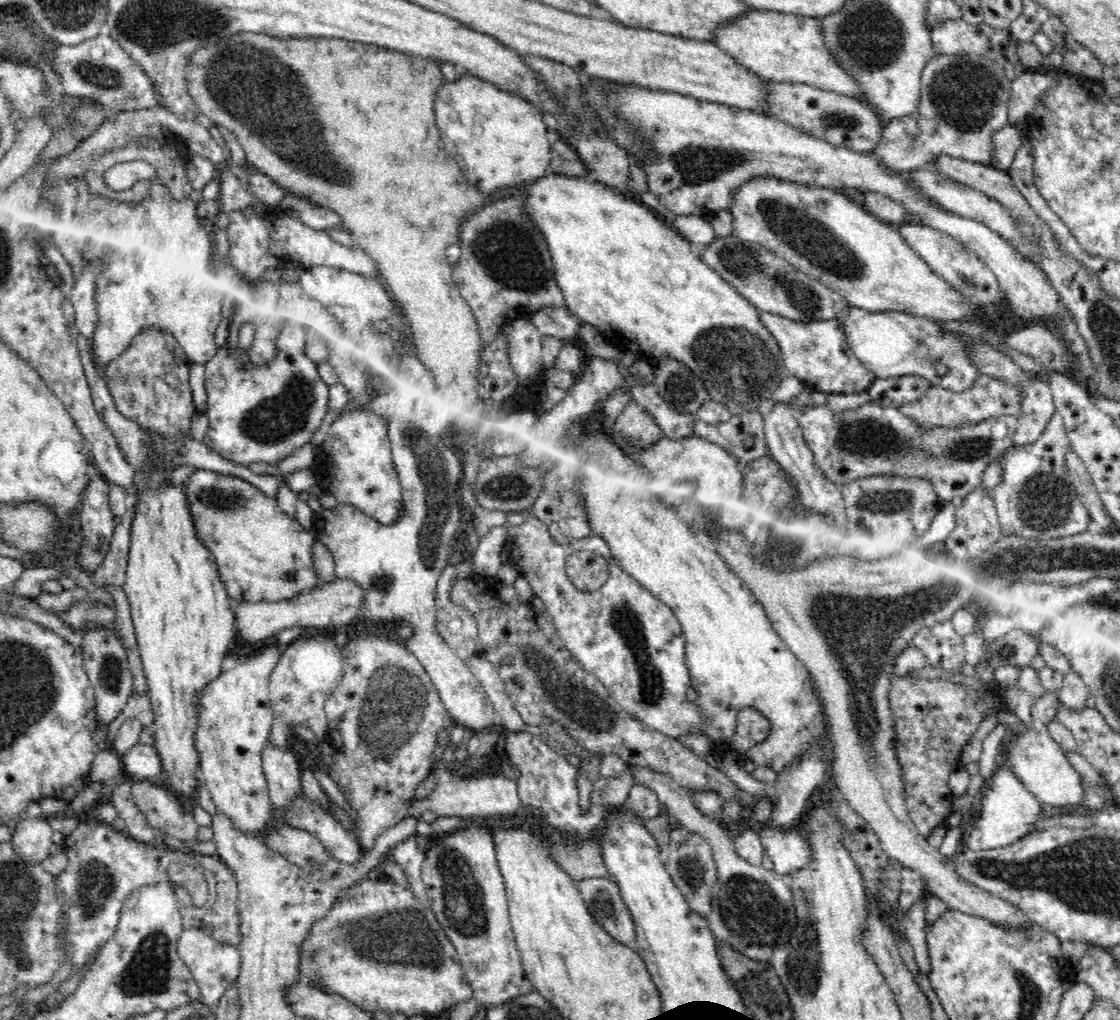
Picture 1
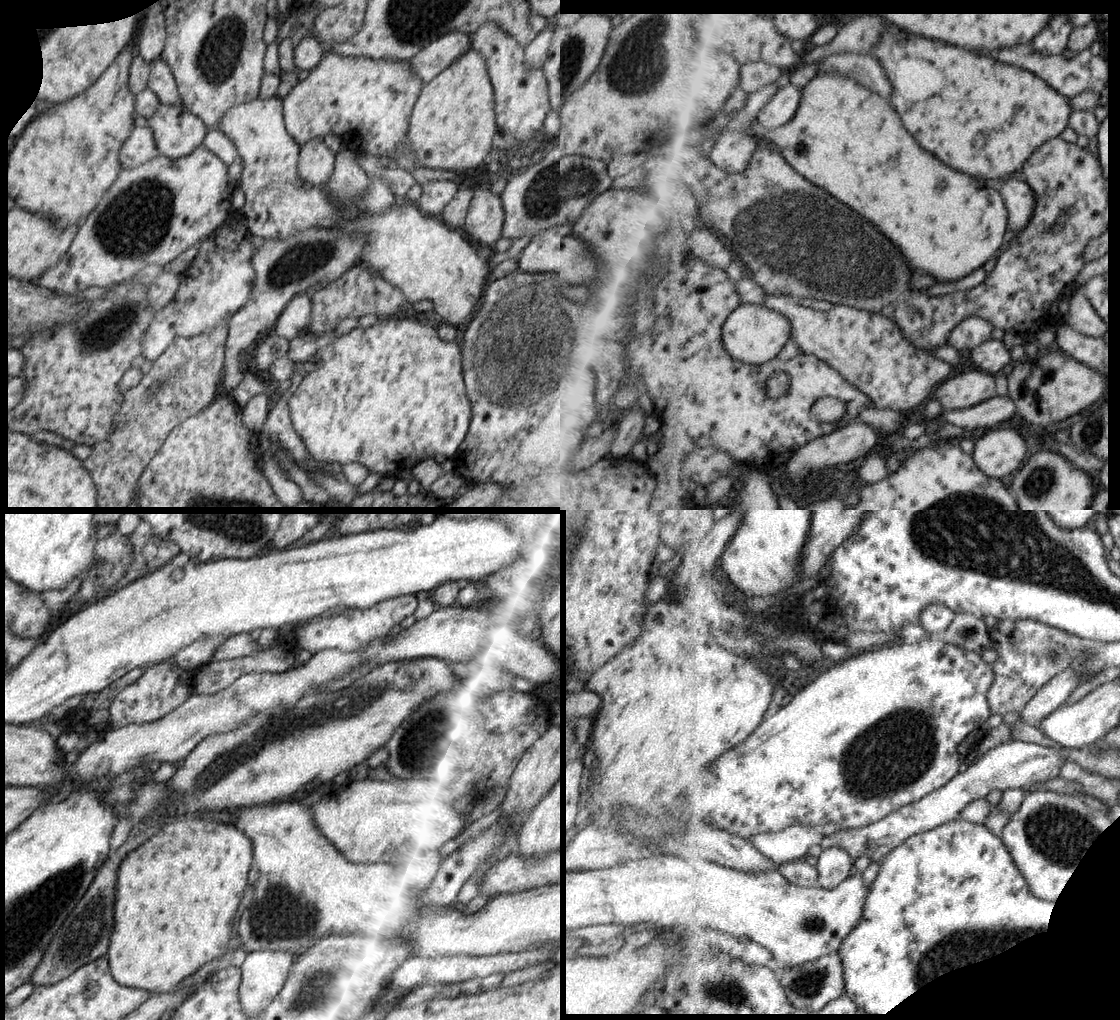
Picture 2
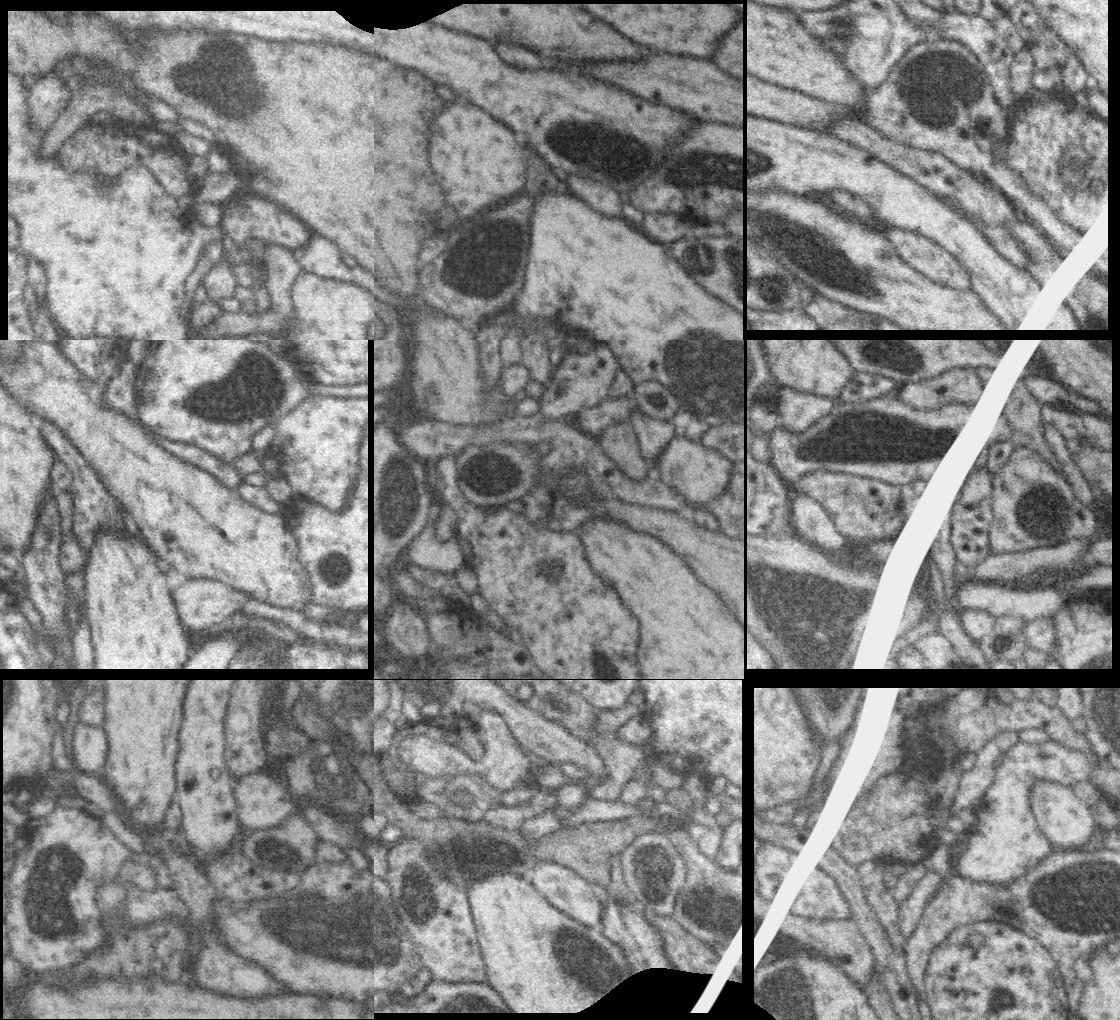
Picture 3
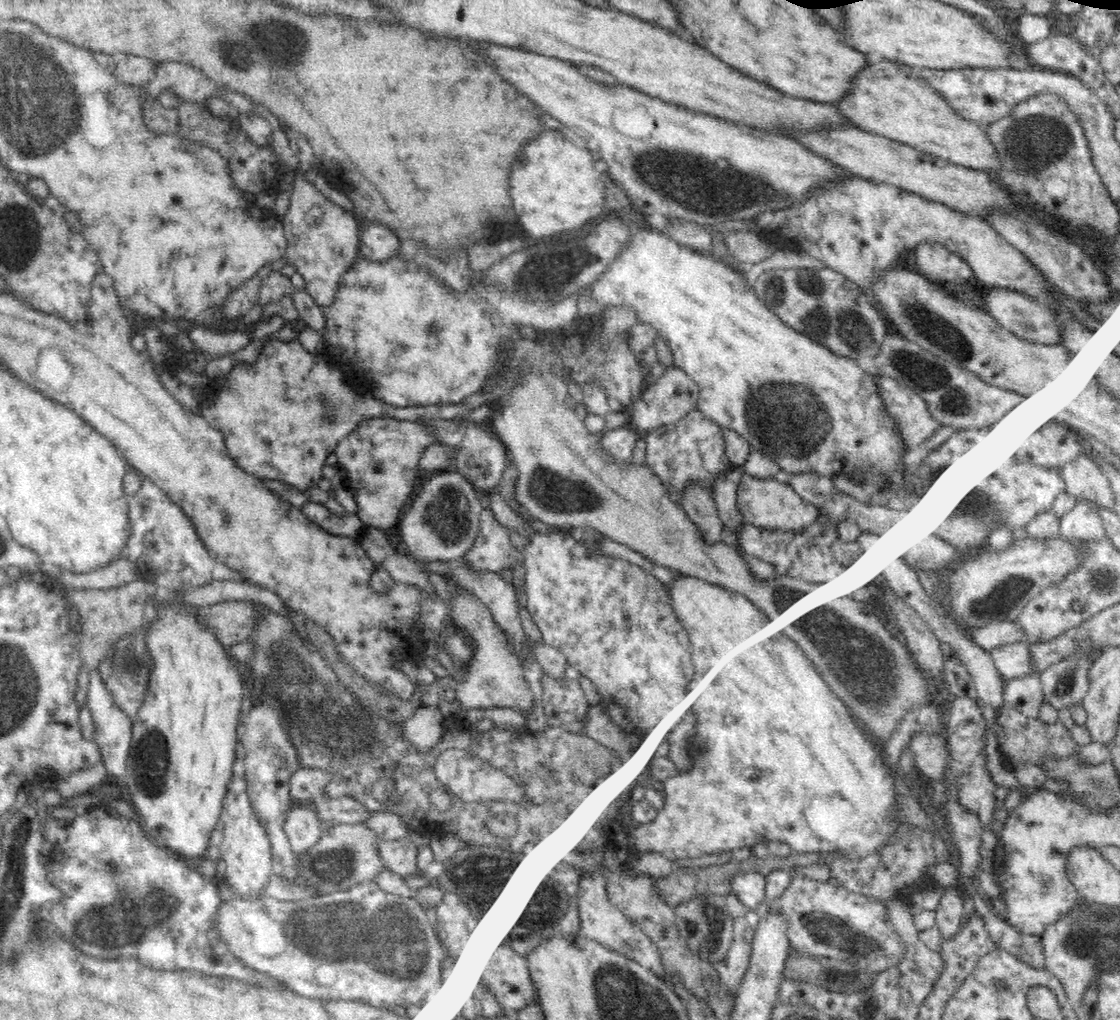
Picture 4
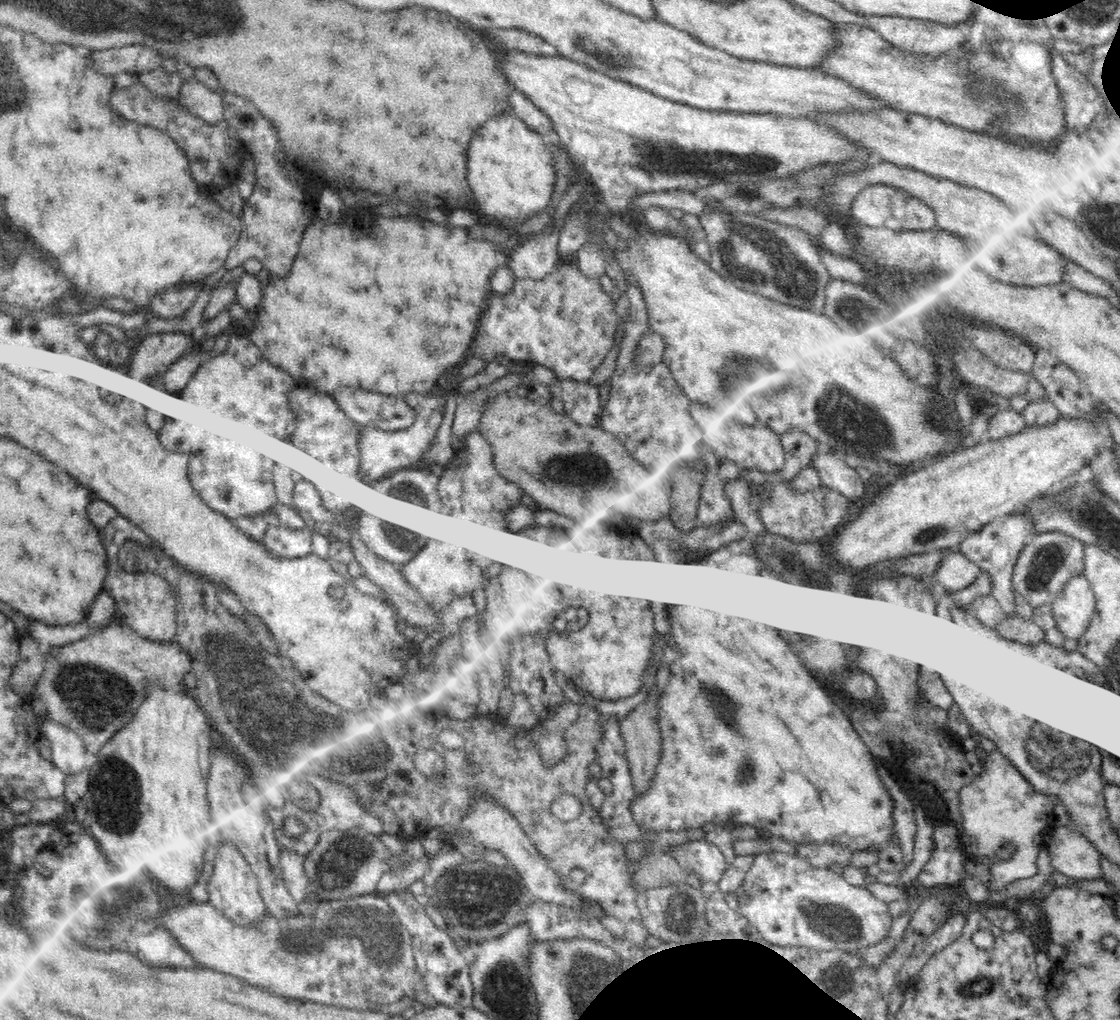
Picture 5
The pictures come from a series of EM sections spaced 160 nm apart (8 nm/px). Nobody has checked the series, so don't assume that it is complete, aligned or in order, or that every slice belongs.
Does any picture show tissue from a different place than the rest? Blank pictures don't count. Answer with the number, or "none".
2

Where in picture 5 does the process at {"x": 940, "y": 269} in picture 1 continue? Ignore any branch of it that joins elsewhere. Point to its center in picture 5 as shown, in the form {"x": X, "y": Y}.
{"x": 1018, "y": 261}

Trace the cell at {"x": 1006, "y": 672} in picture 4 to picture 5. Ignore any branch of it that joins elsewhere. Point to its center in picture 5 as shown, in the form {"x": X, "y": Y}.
{"x": 957, "y": 572}

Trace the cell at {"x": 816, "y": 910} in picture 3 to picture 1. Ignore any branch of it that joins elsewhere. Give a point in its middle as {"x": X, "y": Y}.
{"x": 790, "y": 851}

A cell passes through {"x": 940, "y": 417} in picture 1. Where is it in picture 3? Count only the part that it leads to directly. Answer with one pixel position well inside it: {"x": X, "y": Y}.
{"x": 963, "y": 386}

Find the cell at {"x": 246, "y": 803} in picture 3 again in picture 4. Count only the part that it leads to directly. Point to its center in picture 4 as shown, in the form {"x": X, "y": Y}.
{"x": 303, "y": 826}

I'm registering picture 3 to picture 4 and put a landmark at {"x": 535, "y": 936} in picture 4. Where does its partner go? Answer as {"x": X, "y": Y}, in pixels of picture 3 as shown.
{"x": 484, "y": 893}

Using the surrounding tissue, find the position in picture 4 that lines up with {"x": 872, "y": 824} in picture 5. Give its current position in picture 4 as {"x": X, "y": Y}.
{"x": 912, "y": 855}

